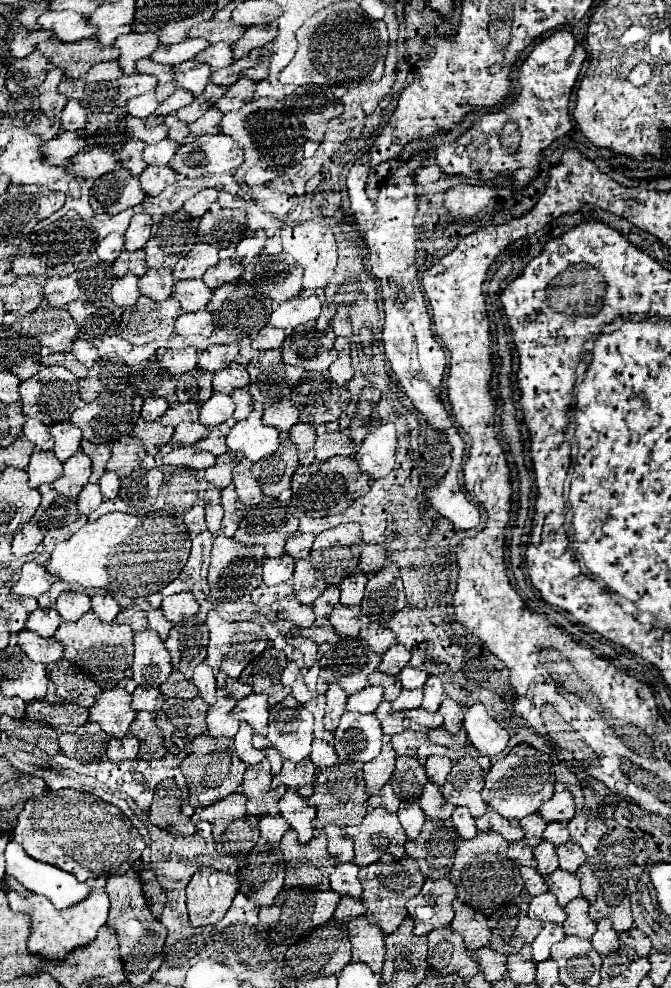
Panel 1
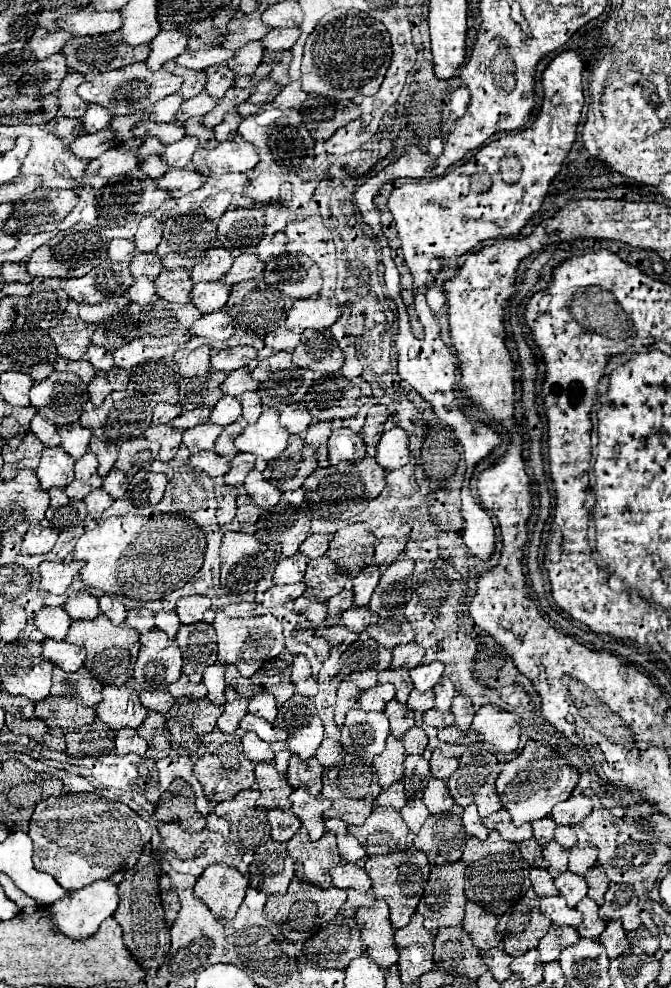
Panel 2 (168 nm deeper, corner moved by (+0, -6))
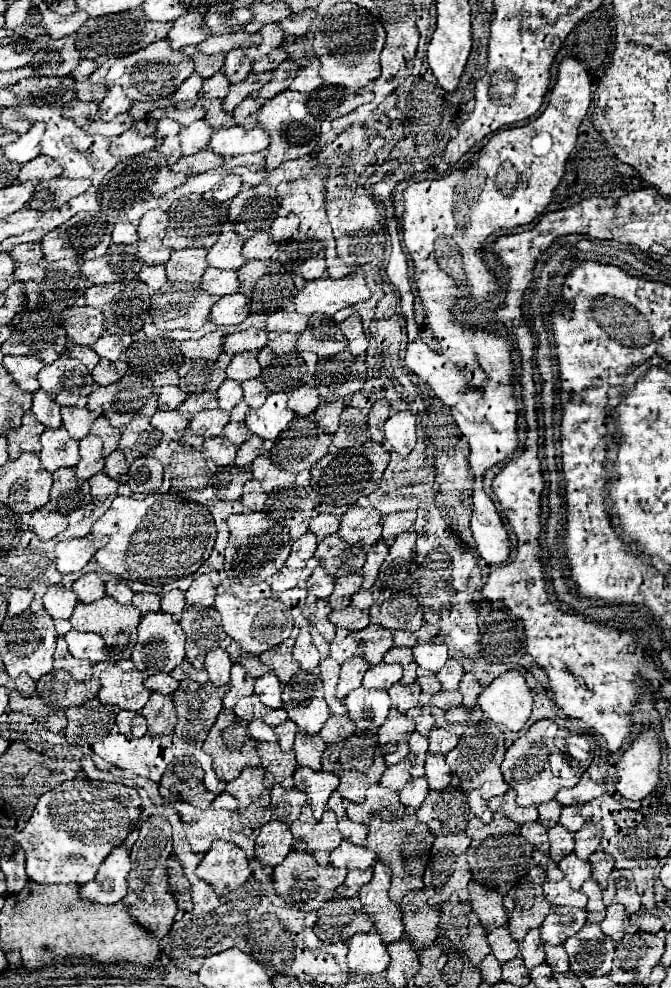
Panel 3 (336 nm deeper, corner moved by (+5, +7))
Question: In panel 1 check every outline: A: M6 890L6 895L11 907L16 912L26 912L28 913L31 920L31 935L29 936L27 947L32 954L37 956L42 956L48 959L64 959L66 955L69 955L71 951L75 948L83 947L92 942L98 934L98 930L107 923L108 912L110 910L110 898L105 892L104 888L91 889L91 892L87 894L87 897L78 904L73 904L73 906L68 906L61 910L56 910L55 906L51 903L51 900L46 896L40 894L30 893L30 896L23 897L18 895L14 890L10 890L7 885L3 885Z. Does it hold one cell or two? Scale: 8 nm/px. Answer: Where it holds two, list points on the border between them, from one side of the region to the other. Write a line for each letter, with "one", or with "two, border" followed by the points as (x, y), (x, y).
A: one

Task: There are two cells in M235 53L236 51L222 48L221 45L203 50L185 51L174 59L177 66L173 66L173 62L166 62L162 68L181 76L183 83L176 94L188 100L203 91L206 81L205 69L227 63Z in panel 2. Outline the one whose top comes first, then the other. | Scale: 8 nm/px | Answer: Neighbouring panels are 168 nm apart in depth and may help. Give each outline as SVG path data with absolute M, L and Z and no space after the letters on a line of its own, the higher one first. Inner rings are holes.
M218 45L203 50L185 51L184 54L177 56L174 60L177 67L205 71L212 66L227 63L235 56L235 53L234 50L225 49Z
M173 62L164 63L162 68L165 68L165 71L172 72L172 74L181 76L183 83L181 83L180 90L176 94L181 95L184 100L188 100L203 91L206 81L204 71L173 66Z

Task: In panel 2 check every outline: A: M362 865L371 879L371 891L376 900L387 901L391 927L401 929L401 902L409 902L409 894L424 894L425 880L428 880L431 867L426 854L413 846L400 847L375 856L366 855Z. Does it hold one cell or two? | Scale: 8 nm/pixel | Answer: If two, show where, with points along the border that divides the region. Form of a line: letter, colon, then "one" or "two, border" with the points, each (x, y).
A: one

